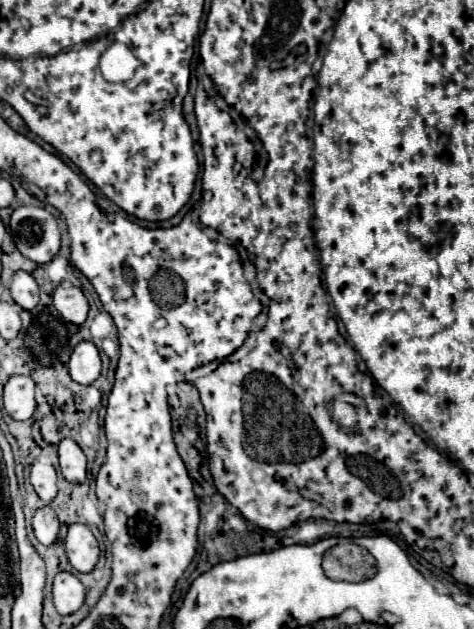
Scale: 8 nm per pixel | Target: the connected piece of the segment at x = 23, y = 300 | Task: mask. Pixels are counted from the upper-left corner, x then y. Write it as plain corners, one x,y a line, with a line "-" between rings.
17,271
13,275
13,281
11,281
11,297
21,309
31,311
39,303
39,285
37,285
37,281
29,273

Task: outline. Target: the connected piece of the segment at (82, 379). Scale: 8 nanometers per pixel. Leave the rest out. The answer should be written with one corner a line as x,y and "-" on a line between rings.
81,341
73,353
71,353
71,361
69,361
69,373
73,377
73,381
81,383
81,385
91,385
99,373
101,373
101,357
97,347
91,341

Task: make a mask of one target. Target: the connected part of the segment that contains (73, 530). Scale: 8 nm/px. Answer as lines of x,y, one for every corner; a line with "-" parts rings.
83,523
69,525
67,537
65,537
65,549
67,549
71,567
79,573
89,573
97,565
99,553
101,553
95,535

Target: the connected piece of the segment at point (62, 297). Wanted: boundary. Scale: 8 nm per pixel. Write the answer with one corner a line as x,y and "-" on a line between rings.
59,285
53,293
53,305
63,315
63,319
73,325
81,325
89,313
89,303
79,287

